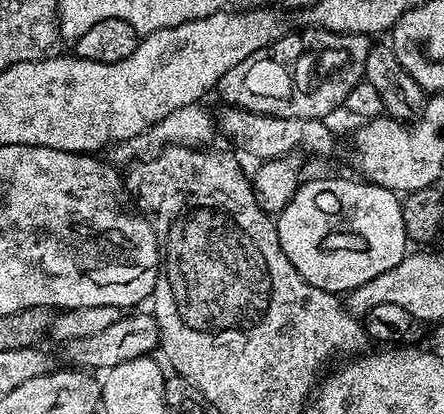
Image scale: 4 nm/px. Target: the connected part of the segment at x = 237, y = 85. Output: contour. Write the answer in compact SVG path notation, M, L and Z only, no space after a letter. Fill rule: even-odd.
M323 28L301 29L303 32L287 31L267 48L248 54L244 62L236 62L224 78L220 78L216 89L222 95L221 103L231 108L243 108L256 114L268 114L276 118L308 118L326 120L337 108L345 105L352 86L356 86L366 75L366 63L372 47L370 36L361 36L359 32L329 32Z

